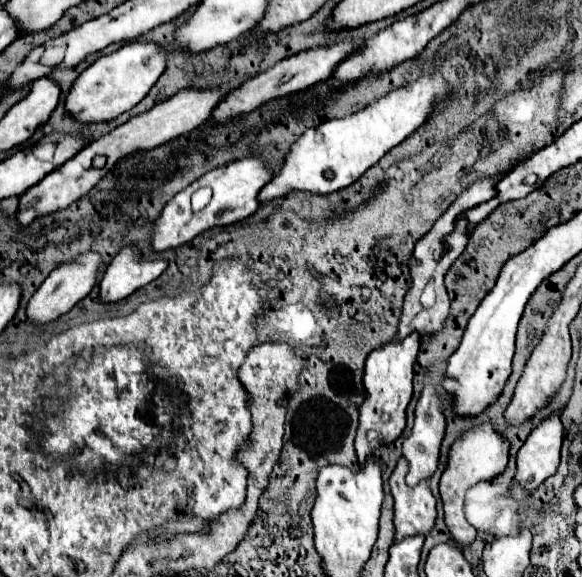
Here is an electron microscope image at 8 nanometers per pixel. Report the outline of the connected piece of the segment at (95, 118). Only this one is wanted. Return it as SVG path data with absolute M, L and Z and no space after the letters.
M129 42L129 44L123 44L117 52L97 58L73 82L65 98L65 112L83 124L109 122L121 116L123 112L131 110L151 90L157 78L163 74L165 54L167 52L159 48L157 44Z

